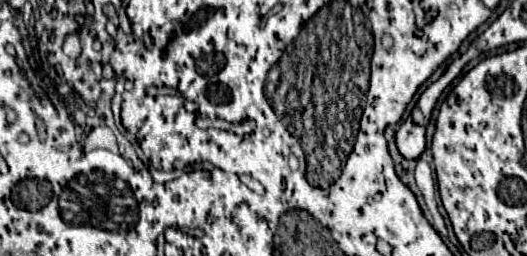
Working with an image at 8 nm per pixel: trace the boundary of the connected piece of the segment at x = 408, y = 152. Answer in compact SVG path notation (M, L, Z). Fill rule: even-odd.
M408 120L395 133L396 146L406 160L416 160L426 148L426 126L408 126Z

